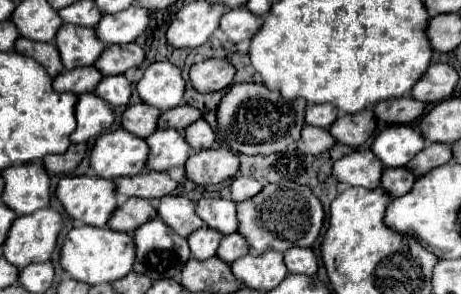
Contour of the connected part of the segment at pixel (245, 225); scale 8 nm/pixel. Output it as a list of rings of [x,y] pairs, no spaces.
[[[297,182],[267,184],[253,198],[237,204],[237,232],[247,240],[249,250],[255,250],[257,254],[263,254],[267,250],[285,252],[293,246],[311,248],[321,232],[323,218],[325,212],[317,196],[307,186],[301,186]]]

